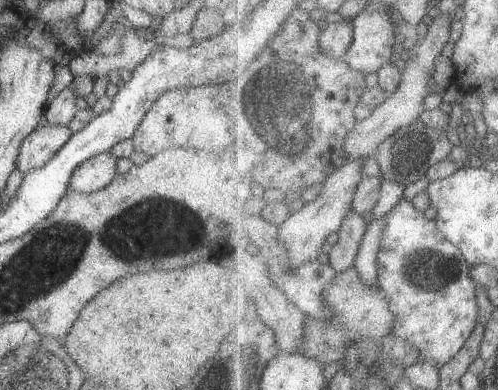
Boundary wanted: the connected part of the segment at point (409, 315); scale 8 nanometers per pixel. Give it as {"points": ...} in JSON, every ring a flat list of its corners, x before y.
{"points":[[404,198,388,213,388,226,379,256,379,277,382,290,387,294,391,309,397,314,397,325,391,334,414,344,419,360,433,362,440,372,457,354,462,352,479,321,480,304,476,294,478,284,470,274,470,263,464,251,441,230,438,221]]}

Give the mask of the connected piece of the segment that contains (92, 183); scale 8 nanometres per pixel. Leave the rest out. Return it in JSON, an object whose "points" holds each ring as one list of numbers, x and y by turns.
{"points":[[111,150,98,153,96,156,77,165,71,176,69,190,79,193,93,193,108,186,116,176,116,162]]}

